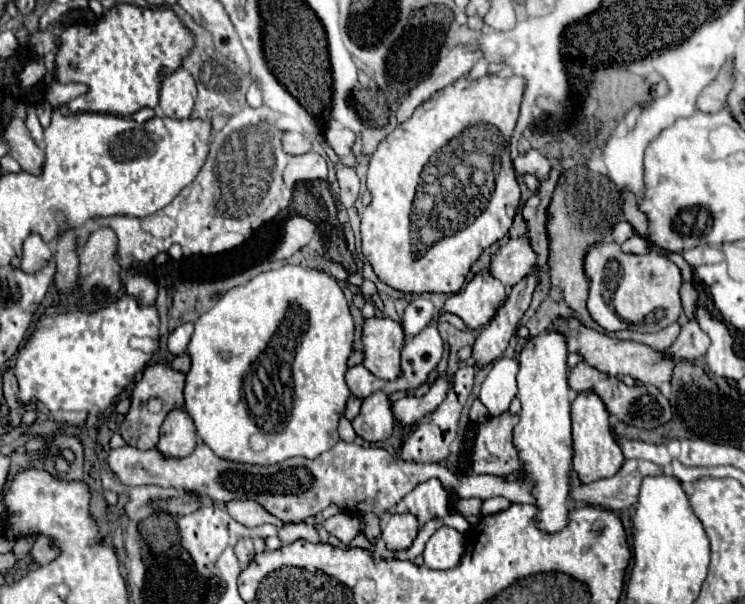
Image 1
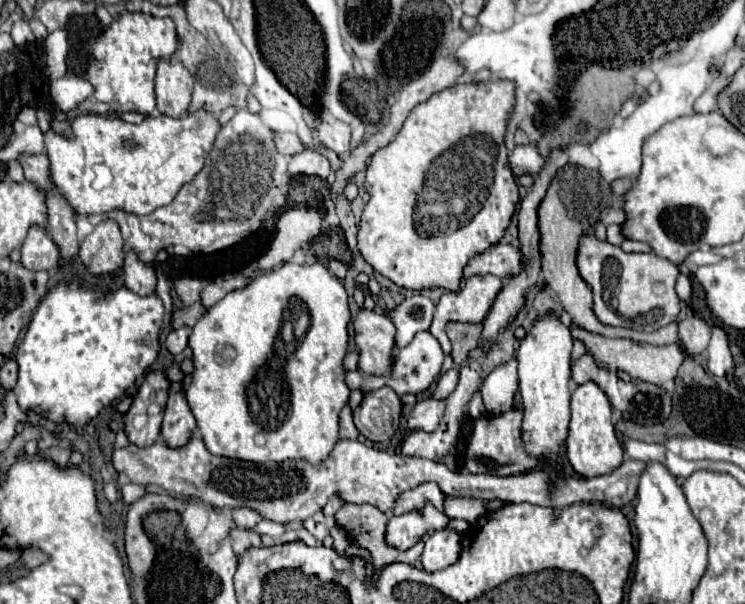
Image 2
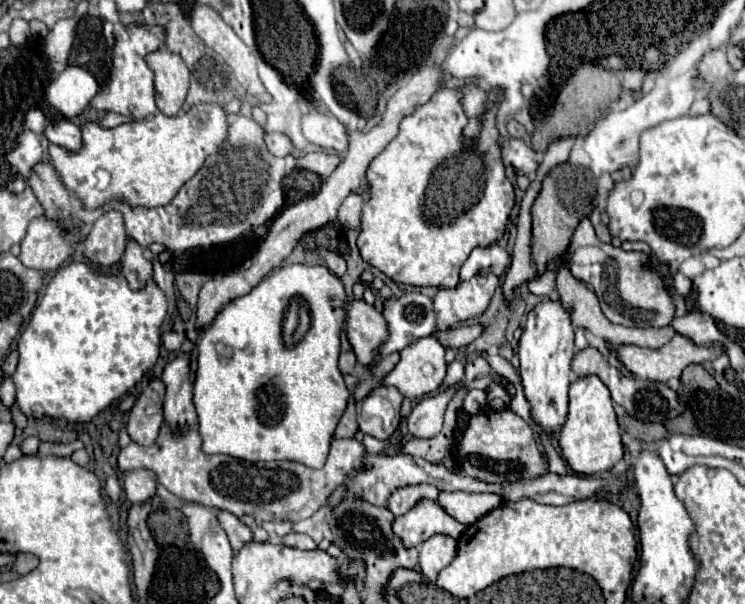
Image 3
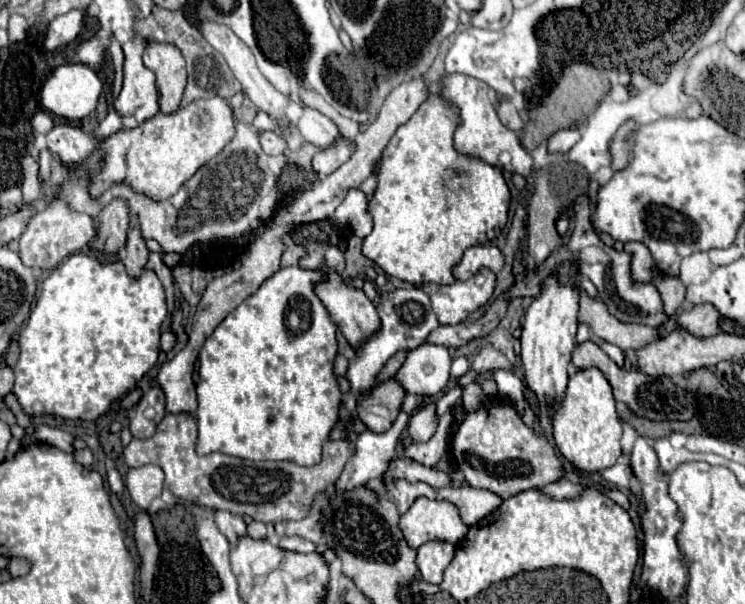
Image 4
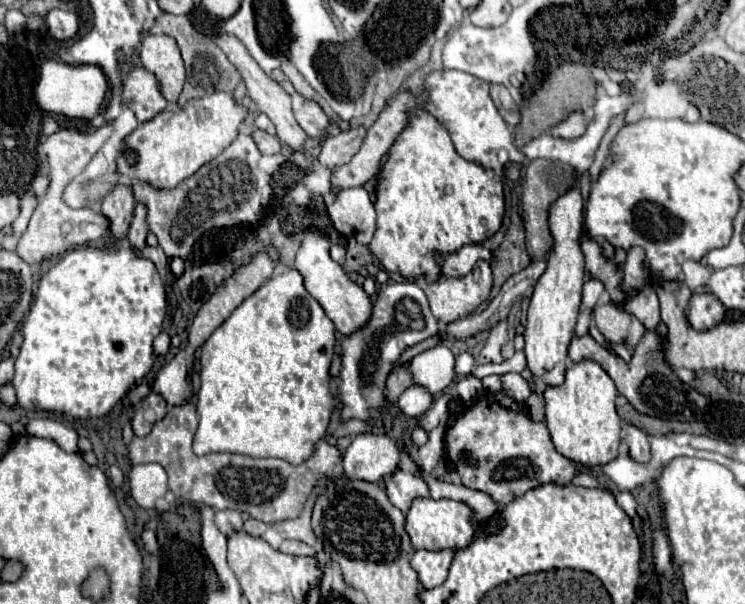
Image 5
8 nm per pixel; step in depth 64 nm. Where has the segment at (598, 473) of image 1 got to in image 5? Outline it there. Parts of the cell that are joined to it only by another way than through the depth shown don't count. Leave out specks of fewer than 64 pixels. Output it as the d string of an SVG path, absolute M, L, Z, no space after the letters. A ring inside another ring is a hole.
M584 360L580 364L574 364L566 370L566 382L560 388L546 388L546 424L552 436L552 442L556 450L566 456L568 460L582 464L586 468L604 466L618 458L618 446L620 446L620 416L616 414L616 386L610 380L610 376L592 360Z

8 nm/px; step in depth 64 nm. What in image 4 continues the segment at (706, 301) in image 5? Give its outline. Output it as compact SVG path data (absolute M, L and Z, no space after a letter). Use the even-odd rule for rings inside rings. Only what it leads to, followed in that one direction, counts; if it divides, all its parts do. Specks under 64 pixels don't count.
M702 304L676 316L676 319L670 318L657 330L661 338L670 334L676 327L692 332L692 336L716 336L716 332L720 332L718 320L720 314L710 304Z

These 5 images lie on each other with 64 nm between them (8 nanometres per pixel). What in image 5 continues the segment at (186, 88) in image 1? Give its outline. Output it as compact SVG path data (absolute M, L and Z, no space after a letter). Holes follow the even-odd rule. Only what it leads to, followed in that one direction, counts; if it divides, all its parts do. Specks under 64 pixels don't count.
M144 34L140 62L148 72L156 76L162 96L166 100L178 100L186 74L176 40L170 36Z

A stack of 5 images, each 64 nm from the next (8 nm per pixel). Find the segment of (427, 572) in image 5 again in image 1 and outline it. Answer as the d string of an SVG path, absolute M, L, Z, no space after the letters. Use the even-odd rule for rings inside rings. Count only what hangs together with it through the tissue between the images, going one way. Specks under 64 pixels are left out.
M440 526L426 542L422 556L428 568L454 568L456 564L460 564L460 556L464 556L464 536L450 526Z

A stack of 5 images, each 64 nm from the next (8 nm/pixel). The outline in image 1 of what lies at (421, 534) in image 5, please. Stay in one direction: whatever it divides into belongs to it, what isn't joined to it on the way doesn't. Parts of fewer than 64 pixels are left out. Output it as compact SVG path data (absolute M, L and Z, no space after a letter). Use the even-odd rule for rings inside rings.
M392 514L382 528L380 538L386 542L388 550L400 552L408 550L418 534L418 520L412 514Z

